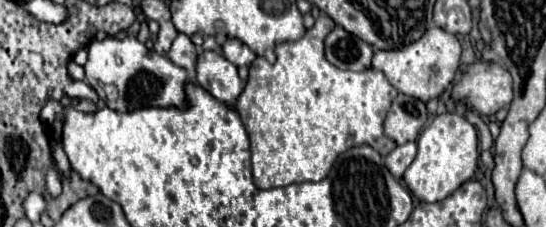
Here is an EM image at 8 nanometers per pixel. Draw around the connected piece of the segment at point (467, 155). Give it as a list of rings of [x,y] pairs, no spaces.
[[[441,113],[429,123],[419,139],[417,139],[417,157],[405,171],[403,179],[409,191],[425,203],[437,203],[449,197],[461,183],[469,181],[477,169],[479,161],[479,145],[477,145],[477,129],[459,113]]]

